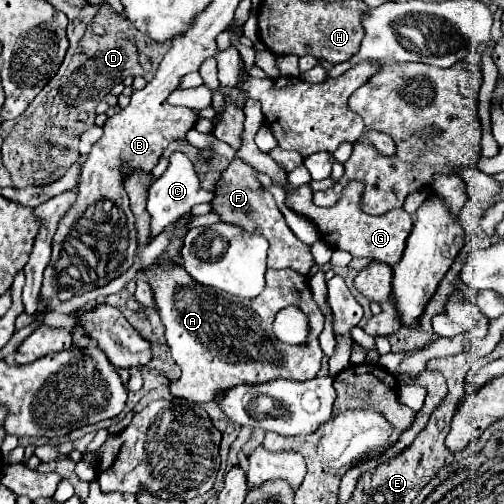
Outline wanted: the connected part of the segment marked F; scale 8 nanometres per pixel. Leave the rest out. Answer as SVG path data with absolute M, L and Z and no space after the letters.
M234 159L228 165L228 169L222 173L222 179L220 179L218 187L216 187L216 197L212 201L212 207L220 213L222 221L234 223L234 225L238 225L242 229L258 231L258 233L262 233L268 239L268 243L270 243L268 267L270 269L294 269L300 275L308 275L310 267L314 263L310 247L304 245L290 231L290 227L286 225L286 219L280 213L274 197L270 193L268 193L268 197L262 195L262 185L256 181L254 175L256 175L256 171L250 165L246 165L240 159Z

